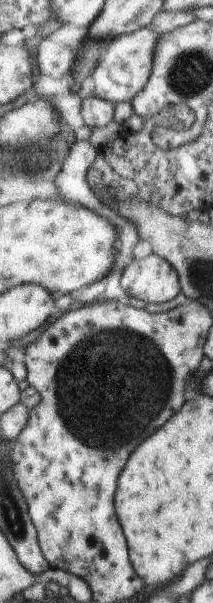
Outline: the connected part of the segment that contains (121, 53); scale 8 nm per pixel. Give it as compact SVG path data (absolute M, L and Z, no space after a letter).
M150 26L114 39L106 48L93 72L94 92L92 94L114 104L124 101L132 102L135 96L149 83L161 34L164 33Z

